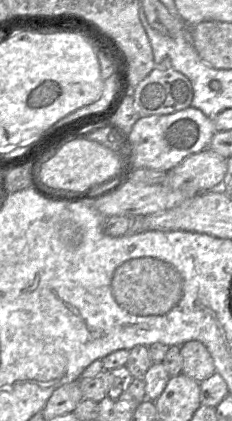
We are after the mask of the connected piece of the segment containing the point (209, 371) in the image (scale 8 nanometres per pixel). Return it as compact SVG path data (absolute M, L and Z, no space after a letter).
M192 340L180 346L183 358L182 374L202 382L215 373L215 365L206 346L197 340Z

